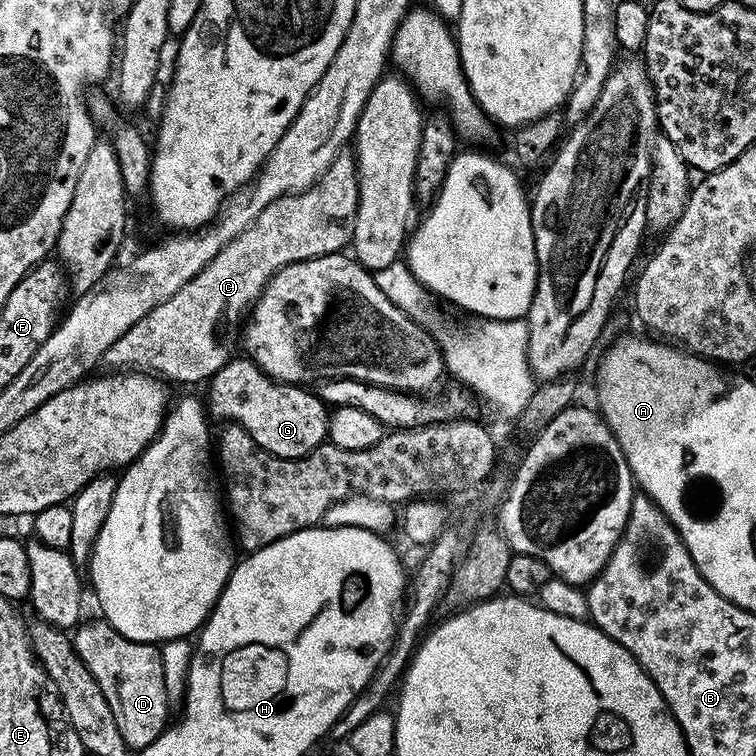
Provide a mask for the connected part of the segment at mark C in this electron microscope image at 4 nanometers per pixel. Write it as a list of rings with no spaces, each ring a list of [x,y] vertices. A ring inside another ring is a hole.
[[[345,150],[337,154],[334,162],[315,183],[301,192],[283,196],[266,206],[254,223],[228,242],[177,294],[171,295],[166,302],[150,310],[146,318],[138,318],[138,322],[134,322],[134,326],[130,326],[130,330],[126,330],[126,334],[122,334],[122,338],[118,338],[118,342],[114,342],[110,350],[106,350],[103,363],[109,364],[107,367],[112,370],[143,370],[165,381],[173,380],[176,384],[203,385],[211,380],[230,359],[227,346],[216,333],[224,316],[228,320],[238,319],[243,310],[245,313],[264,292],[270,277],[286,265],[341,252],[351,245],[354,218],[357,217],[357,178],[355,153]]]

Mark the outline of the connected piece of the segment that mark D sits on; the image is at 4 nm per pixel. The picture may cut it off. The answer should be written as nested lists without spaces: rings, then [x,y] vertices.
[[[103,618],[89,624],[81,623],[72,636],[72,645],[86,670],[94,674],[94,682],[102,686],[102,694],[106,702],[110,702],[110,710],[114,710],[114,722],[118,722],[118,730],[122,730],[122,738],[126,738],[129,748],[139,750],[150,746],[150,742],[157,740],[170,724],[170,701],[159,647],[118,634],[118,630]]]

